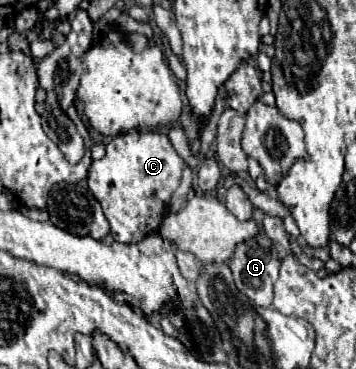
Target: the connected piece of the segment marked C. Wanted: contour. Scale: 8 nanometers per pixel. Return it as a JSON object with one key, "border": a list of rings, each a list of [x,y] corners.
{"border":[[[131,131],[125,135],[117,135],[105,145],[105,149],[105,157],[93,161],[89,167],[89,177],[87,177],[89,189],[95,193],[97,201],[103,207],[103,213],[111,225],[113,239],[119,243],[139,243],[149,233],[153,235],[159,231],[163,215],[167,215],[171,195],[175,193],[175,189],[181,183],[181,171],[183,171],[185,163],[173,149],[167,135],[159,133],[159,131],[145,131],[145,133]]]}

